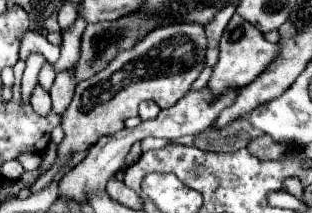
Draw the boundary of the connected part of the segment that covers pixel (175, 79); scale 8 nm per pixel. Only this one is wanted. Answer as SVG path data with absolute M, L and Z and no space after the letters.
M170 23L146 33L132 49L118 51L118 55L110 61L106 69L92 75L90 79L80 81L76 85L72 103L68 105L66 113L62 113L62 129L66 137L58 147L58 161L48 169L46 175L42 175L32 185L32 191L36 193L42 187L46 187L72 155L86 151L100 137L124 129L124 121L128 117L138 115L138 105L142 101L150 99L160 109L178 103L190 91L192 83L198 79L204 63L204 51L206 35L202 25Z

